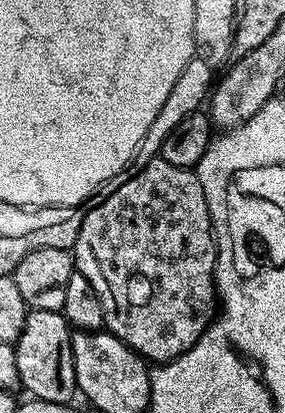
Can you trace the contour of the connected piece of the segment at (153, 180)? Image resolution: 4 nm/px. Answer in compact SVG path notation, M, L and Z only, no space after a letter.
M154 158L149 164L137 167L137 169L129 180L121 179L115 185L117 188L101 204L93 203L91 205L93 208L81 215L81 229L74 233L74 268L75 271L82 274L82 278L86 278L86 282L90 282L90 286L94 286L94 294L98 294L98 302L102 302L104 328L114 333L123 344L130 346L130 350L134 350L139 356L144 357L145 361L166 364L169 360L181 356L186 350L190 350L194 346L194 342L198 342L198 338L206 331L209 323L217 319L216 237L212 227L212 215L206 202L206 194L193 169L179 168L162 158Z

